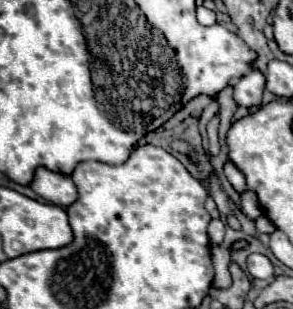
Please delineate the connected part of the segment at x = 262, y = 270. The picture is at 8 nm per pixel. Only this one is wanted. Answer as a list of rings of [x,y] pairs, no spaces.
[[[258,253],[250,255],[250,275],[254,279],[268,279],[274,275],[272,263],[268,261],[266,255],[258,255]]]

